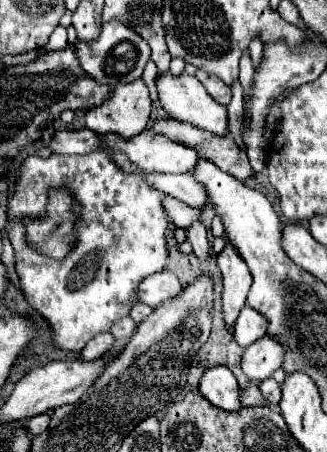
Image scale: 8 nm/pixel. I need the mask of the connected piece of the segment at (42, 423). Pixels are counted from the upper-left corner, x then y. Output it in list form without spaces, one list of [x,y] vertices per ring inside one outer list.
[[[48,413],[46,415],[36,415],[34,419],[26,419],[24,429],[26,429],[26,433],[36,435],[36,433],[42,433],[48,427],[48,421],[50,421],[50,415]]]

